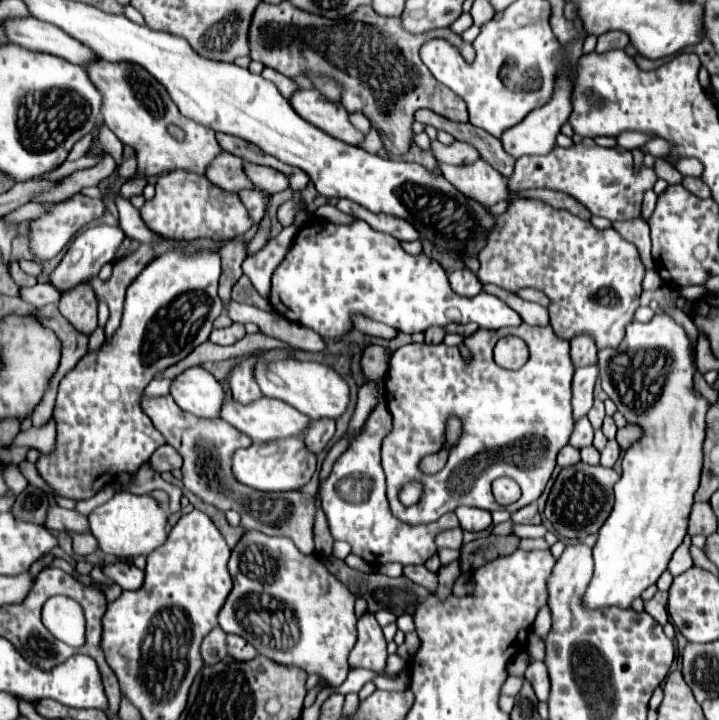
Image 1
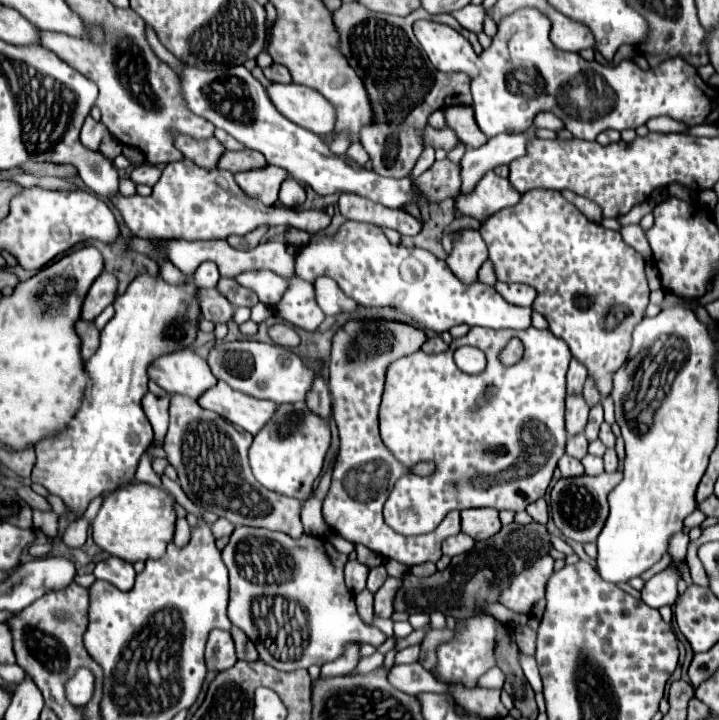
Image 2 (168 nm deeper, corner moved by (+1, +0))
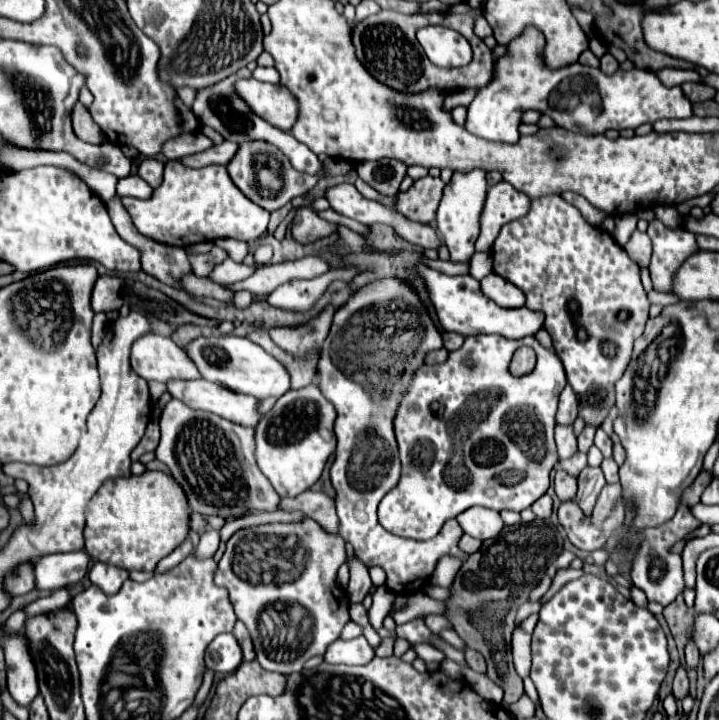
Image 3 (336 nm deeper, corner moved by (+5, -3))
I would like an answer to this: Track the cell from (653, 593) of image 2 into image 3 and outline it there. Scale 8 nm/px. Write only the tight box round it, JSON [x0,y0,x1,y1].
[632,505,700,605]

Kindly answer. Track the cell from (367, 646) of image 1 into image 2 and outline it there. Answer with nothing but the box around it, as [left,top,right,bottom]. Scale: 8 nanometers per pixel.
[356,590,374,624]

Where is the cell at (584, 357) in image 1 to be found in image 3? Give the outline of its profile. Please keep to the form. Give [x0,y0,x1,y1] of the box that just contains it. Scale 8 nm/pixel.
[556,385,578,423]

